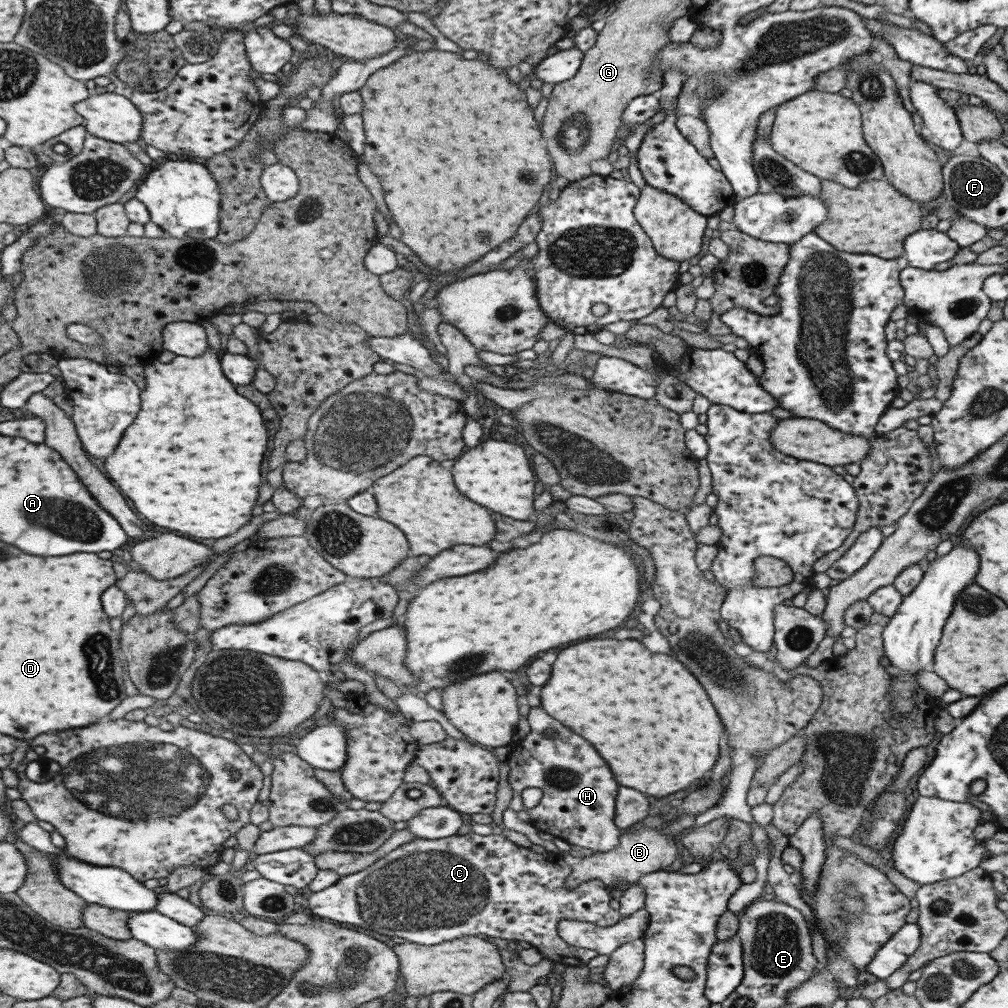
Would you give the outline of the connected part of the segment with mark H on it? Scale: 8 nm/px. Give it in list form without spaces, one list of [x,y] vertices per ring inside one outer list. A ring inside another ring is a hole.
[[[530,708],[527,714],[529,733],[519,740],[507,756],[509,766],[507,783],[512,797],[508,807],[515,812],[523,810],[520,795],[523,788],[539,788],[542,796],[528,810],[529,824],[536,831],[563,839],[567,844],[607,852],[617,846],[621,830],[614,824],[614,802],[617,784],[607,764],[597,756],[595,748],[583,738],[571,734],[557,720],[549,718],[541,708]],[[551,730],[553,734],[547,734]]]

